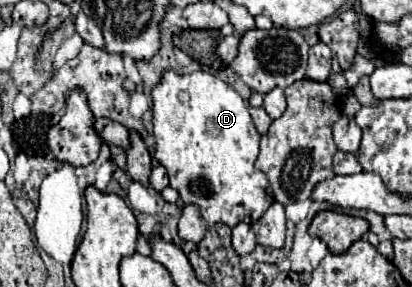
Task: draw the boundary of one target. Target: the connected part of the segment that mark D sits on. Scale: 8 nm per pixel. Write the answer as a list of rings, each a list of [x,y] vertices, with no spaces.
[[[168,70],[162,76],[162,82],[154,86],[152,100],[156,138],[154,158],[168,170],[170,186],[180,192],[180,198],[186,204],[198,204],[202,218],[208,224],[224,222],[230,228],[234,228],[238,222],[256,222],[274,202],[274,196],[264,172],[254,168],[254,162],[258,158],[260,134],[254,128],[252,118],[248,114],[248,106],[240,98],[240,94],[232,86],[208,72],[198,70],[192,74],[176,74]]]

